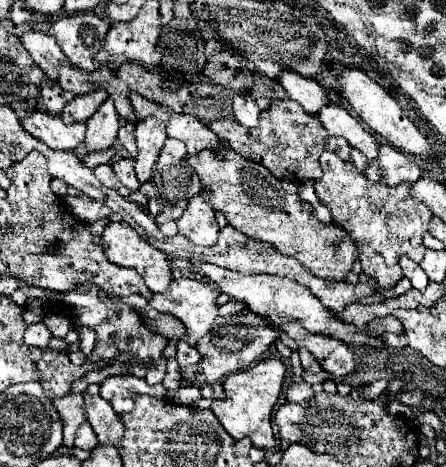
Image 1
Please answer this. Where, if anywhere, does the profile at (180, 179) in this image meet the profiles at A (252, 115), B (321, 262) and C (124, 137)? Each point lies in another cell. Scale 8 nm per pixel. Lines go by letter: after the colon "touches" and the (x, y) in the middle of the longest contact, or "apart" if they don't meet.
A: apart
B: touches (195, 172)
C: apart

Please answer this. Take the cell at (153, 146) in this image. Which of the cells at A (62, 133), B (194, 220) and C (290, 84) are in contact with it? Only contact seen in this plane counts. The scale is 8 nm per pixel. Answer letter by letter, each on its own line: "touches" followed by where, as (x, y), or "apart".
A: apart
B: apart
C: apart

